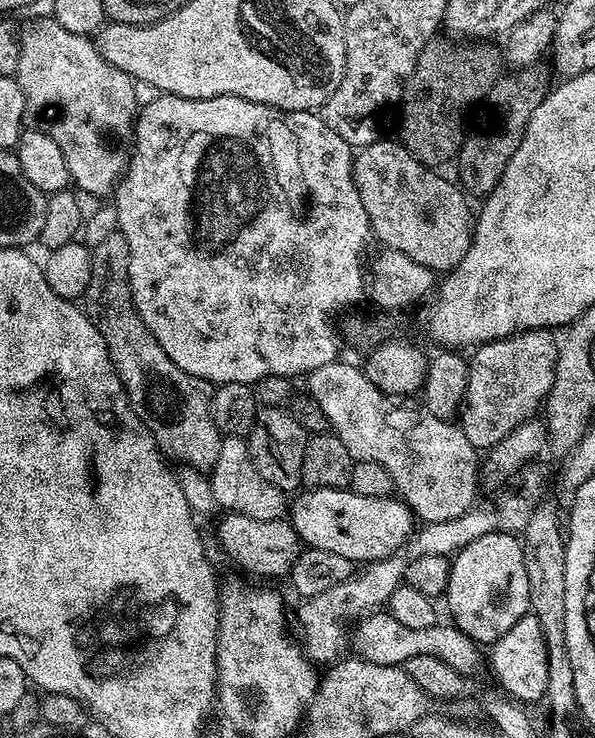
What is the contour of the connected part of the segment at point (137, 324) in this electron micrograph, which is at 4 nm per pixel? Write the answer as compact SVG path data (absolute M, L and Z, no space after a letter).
M118 230L92 249L92 277L88 293L82 297L82 308L98 321L110 362L128 395L128 405L144 421L160 451L169 461L177 460L177 465L210 470L218 458L222 439L212 421L213 385L174 366L142 322L128 288L126 238Z

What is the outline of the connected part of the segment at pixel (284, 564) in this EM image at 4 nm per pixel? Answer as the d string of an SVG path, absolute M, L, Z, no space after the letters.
M224 512L219 520L216 536L220 539L220 548L242 571L253 572L256 576L287 577L291 573L294 562L300 557L302 545L287 519L255 520L237 512Z

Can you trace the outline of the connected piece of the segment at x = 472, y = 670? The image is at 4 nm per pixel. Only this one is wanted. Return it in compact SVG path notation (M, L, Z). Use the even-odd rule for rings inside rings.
M377 610L372 615L364 617L351 629L350 648L356 651L353 653L359 659L382 666L404 666L410 658L418 658L418 654L430 654L442 658L446 666L454 666L454 670L458 670L458 674L465 678L480 676L486 672L486 656L485 653L484 656L480 653L483 652L481 645L455 624L437 622L426 630L410 630L410 626L402 626L402 622L398 622L384 610Z

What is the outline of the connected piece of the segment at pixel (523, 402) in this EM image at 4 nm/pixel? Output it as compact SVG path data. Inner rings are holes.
M533 328L516 333L506 339L492 340L490 343L479 345L469 357L467 393L458 414L458 423L477 451L485 452L514 430L514 428L531 419L547 399L552 388L556 359L559 356L559 343L554 338L555 333L548 328Z

